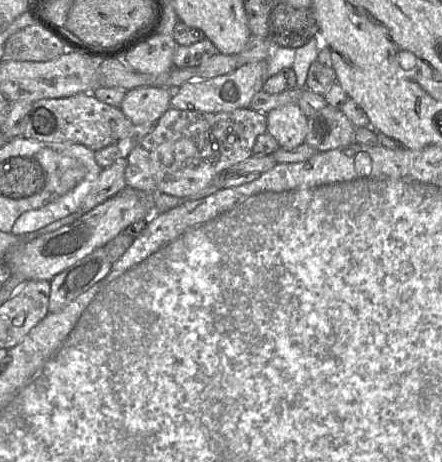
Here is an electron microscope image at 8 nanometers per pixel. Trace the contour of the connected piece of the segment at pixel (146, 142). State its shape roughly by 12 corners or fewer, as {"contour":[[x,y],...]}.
{"contour":[[171,106],[128,155],[128,187],[189,198],[253,155],[266,114]]}

